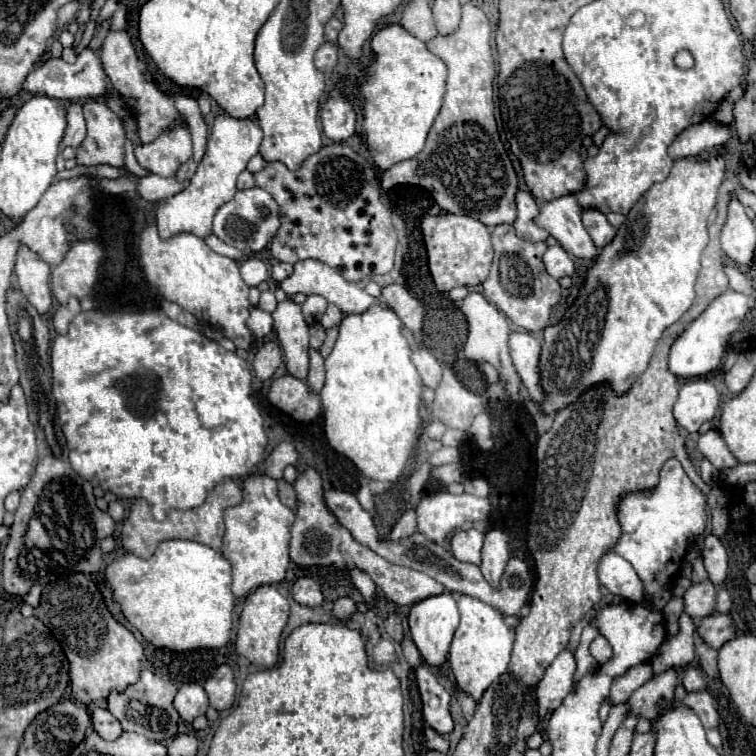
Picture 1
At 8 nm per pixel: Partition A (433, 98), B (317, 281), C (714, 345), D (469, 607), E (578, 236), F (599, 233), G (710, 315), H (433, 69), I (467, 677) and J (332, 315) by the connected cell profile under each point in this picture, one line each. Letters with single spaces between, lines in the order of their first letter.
A H
B
C G
D I
E
F
J

